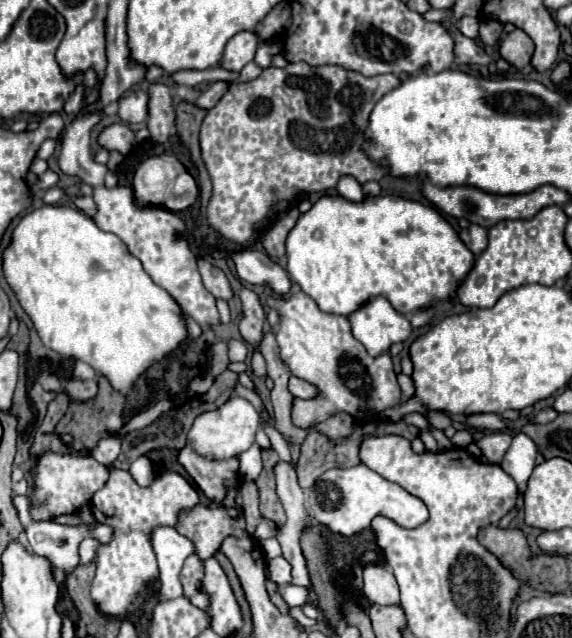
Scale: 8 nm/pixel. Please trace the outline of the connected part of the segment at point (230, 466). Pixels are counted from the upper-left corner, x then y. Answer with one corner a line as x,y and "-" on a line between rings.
188,443
180,449
178,463
212,501
220,501
226,487
238,479
238,459
204,459
204,455
196,455

